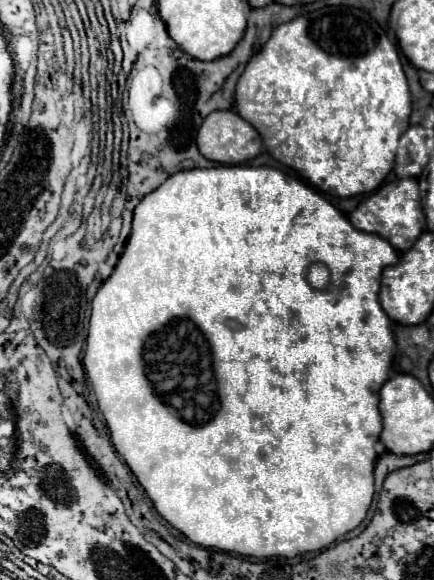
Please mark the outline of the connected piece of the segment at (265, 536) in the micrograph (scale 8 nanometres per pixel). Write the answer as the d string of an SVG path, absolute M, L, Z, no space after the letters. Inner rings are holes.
M218 166L218 168L208 168L208 170L200 170L200 172L210 172L210 174L192 174L192 172L196 172L196 170L182 170L182 172L176 172L176 174L172 174L172 176L170 176L170 178L166 178L166 180L164 180L164 182L162 182L162 184L160 184L160 186L158 186L158 188L156 188L156 190L154 190L154 192L150 192L150 194L146 194L146 196L144 196L144 198L142 198L142 202L140 202L140 204L138 204L138 206L136 206L136 210L134 210L134 220L132 220L132 232L130 232L130 238L128 238L128 242L126 242L126 246L124 246L124 252L122 252L122 254L120 254L120 260L118 260L118 264L116 264L116 268L114 268L114 272L112 272L112 274L110 274L110 278L108 278L108 280L106 280L106 282L104 282L104 284L102 284L102 286L100 286L100 290L98 290L98 292L96 292L96 296L94 296L94 300L92 300L92 316L90 316L90 326L88 326L88 338L86 338L86 352L84 352L84 360L82 360L82 362L84 362L84 370L86 370L86 376L88 376L88 380L90 380L90 382L92 382L92 388L94 388L94 394L96 394L96 400L98 400L98 408L100 408L100 412L102 412L102 414L104 414L104 418L106 418L106 424L108 424L108 428L110 428L110 438L112 438L112 444L114 444L114 448L116 448L116 450L118 450L118 454L120 454L120 456L122 456L122 458L124 458L124 462L126 462L126 464L128 464L128 466L130 466L130 470L132 470L132 472L134 472L134 476L136 476L136 478L138 478L138 482L140 482L140 486L142 486L142 488L144 488L144 490L146 490L146 494L148 494L148 498L150 498L150 500L152 500L152 504L154 504L154 508L156 508L156 512L158 512L158 514L160 514L160 516L162 516L162 518L164 518L164 520L166 520L166 522L170 522L170 524L172 524L172 526L174 526L174 528L176 528L176 530L180 530L180 532L182 532L182 534L184 534L184 536L186 536L186 538L188 538L188 540L192 540L192 542L194 542L194 544L200 544L200 546L206 546L206 548L216 548L216 550L224 550L224 552L230 552L230 554L240 554L240 556L254 556L254 558L270 558L270 556L282 556L282 558L294 558L294 556L300 556L300 554L306 554L306 552L318 552L318 550L322 550L322 548L326 548L326 546L330 546L330 544L334 544L334 542L336 542L336 540L338 540L338 538L340 538L340 536L344 536L344 534L348 534L348 532L350 532L350 530L354 530L354 528L356 528L356 526L358 526L358 524L360 524L360 522L362 522L362 520L364 520L364 518L366 518L366 512L368 512L368 508L370 508L370 504L372 504L372 496L374 496L374 460L376 460L376 456L378 456L378 454L376 454L376 442L378 442L378 438L380 438L380 430L382 430L382 414L380 414L380 410L378 410L378 402L380 402L380 396L378 396L378 392L380 392L380 386L382 386L382 384L384 384L384 382L386 382L386 380L388 380L388 370L390 370L390 364L392 364L392 354L394 354L394 336L392 336L392 330L390 330L390 326L392 326L392 322L390 322L390 318L388 318L388 316L386 316L386 314L384 314L384 310L382 310L382 306L380 306L380 300L378 300L378 290L380 290L380 276L382 276L382 270L384 270L384 268L386 268L386 266L392 266L392 264L396 264L396 262L398 262L398 252L396 252L396 250L394 250L394 248L392 248L392 246L390 246L390 244L388 244L388 240L384 240L384 238L380 238L380 236L378 236L378 234L368 234L368 232L360 232L360 230L356 230L356 228L354 228L354 226L352 226L352 224L350 224L350 220L348 220L348 218L346 218L346 216L344 216L344 214L342 214L342 212L340 212L340 210L338 210L338 208L334 208L334 206L332 206L332 204L330 204L330 202L328 202L328 200L326 200L326 198L322 198L322 196L320 196L320 194L316 194L316 192L314 192L314 190L312 190L312 188L308 188L308 186L306 186L306 184L304 184L304 182L300 182L300 180L298 180L298 178L292 178L292 176L288 176L288 174L284 174L284 172L282 172L282 170L276 170L276 168L270 168L270 166L258 166L258 168L254 168L254 166ZM314 262L322 262L322 264L326 264L326 266L328 266L328 268L330 268L330 274L332 274L332 282L330 282L330 288L328 288L328 290L316 290L316 288L312 288L312 286L310 286L310 284L308 284L308 282L306 282L306 272L308 272L308 266L310 266L310 264L314 264ZM158 334L160 334L160 358L162 358L162 356L166 356L166 364L168 364L168 366L170 366L170 378L158 378L158 392L170 392L170 404L172 404L172 406L174 406L174 404L176 404L176 406L178 406L178 412L180 412L180 414L212 414L212 416L214 416L214 414L216 414L216 412L218 412L218 414L216 414L216 416L214 416L214 420L210 420L210 422L208 422L208 424L206 424L206 426L190 426L190 424L186 424L186 422L184 422L184 420L182 420L182 418L180 418L180 416L178 416L178 414L176 414L176 412L174 412L174 410L172 410L172 408L168 408L168 406L166 406L166 404L162 404L162 402L160 402L160 400L158 400L158 398L156 398L156 394L154 394L154 392L152 392L152 384L150 384L150 380L148 380L148 378L150 378L150 370L154 370L154 368L146 368L146 366L148 366L148 360L150 360L150 358L148 358L148 356L146 356L146 348L148 348L148 340L152 340L152 338L154 338L154 336L158 336Z

